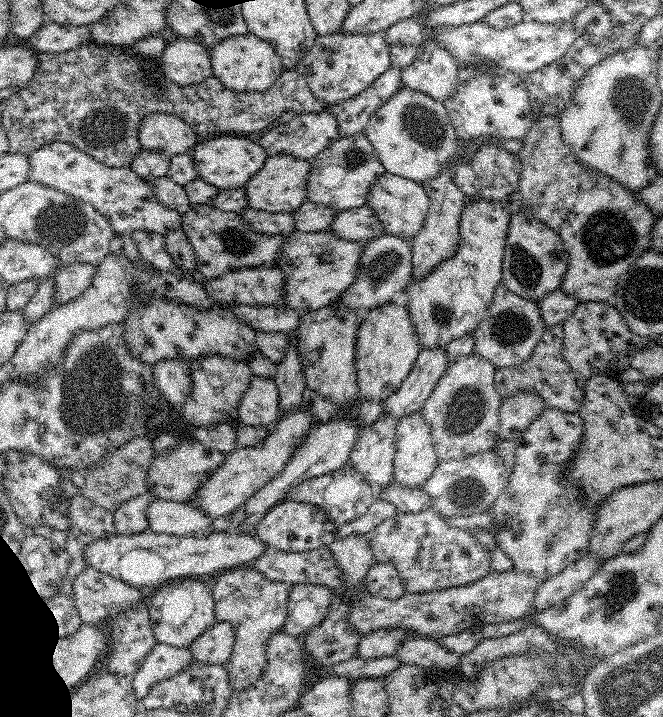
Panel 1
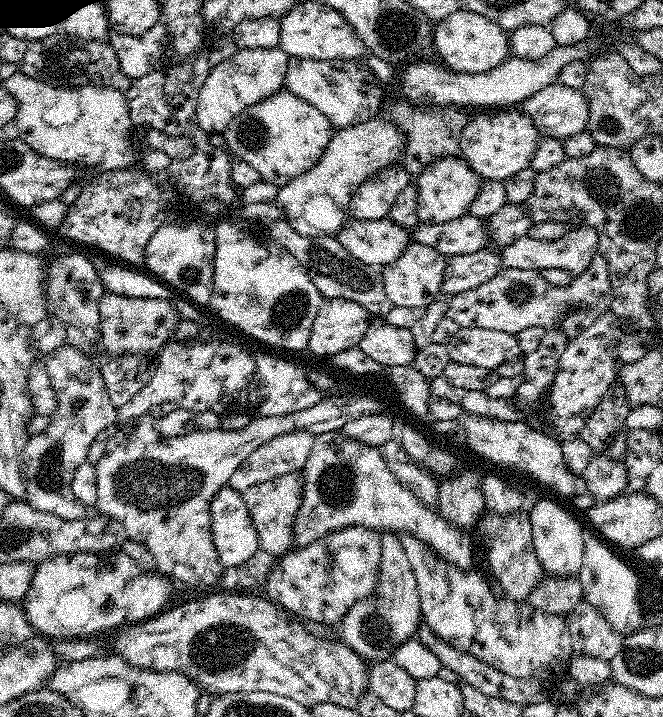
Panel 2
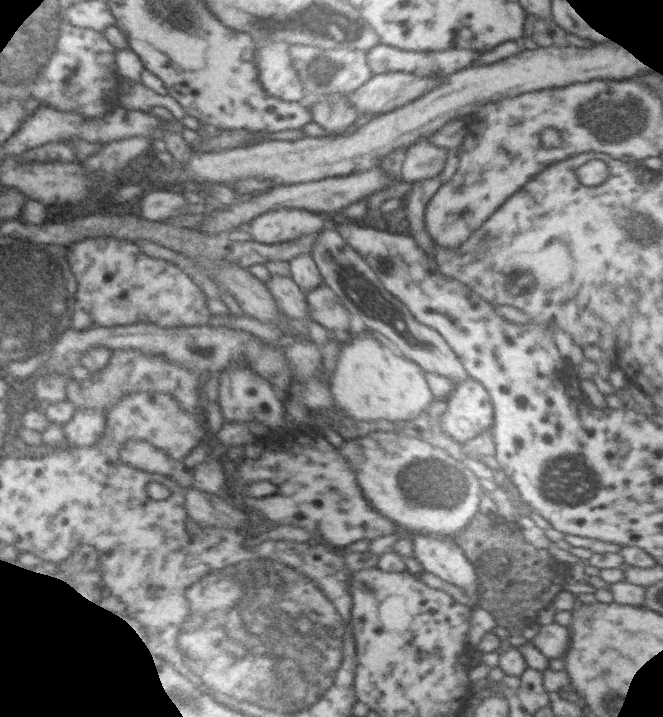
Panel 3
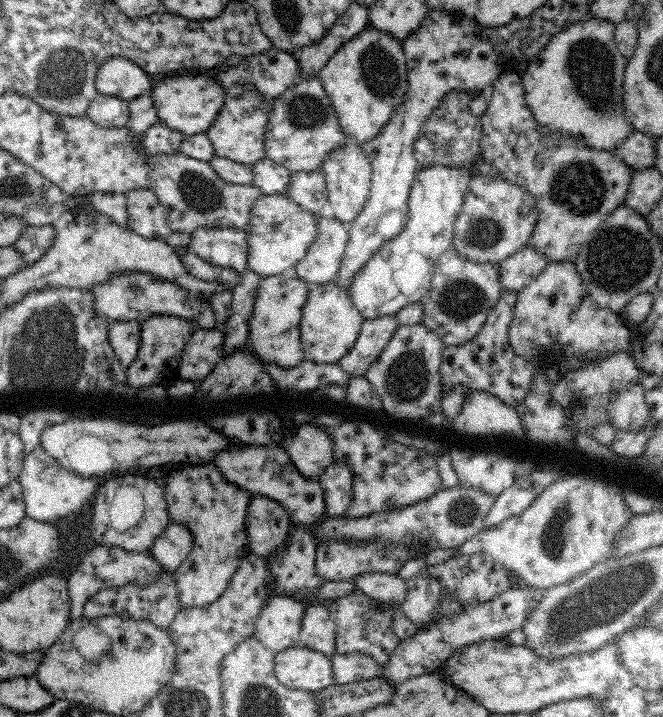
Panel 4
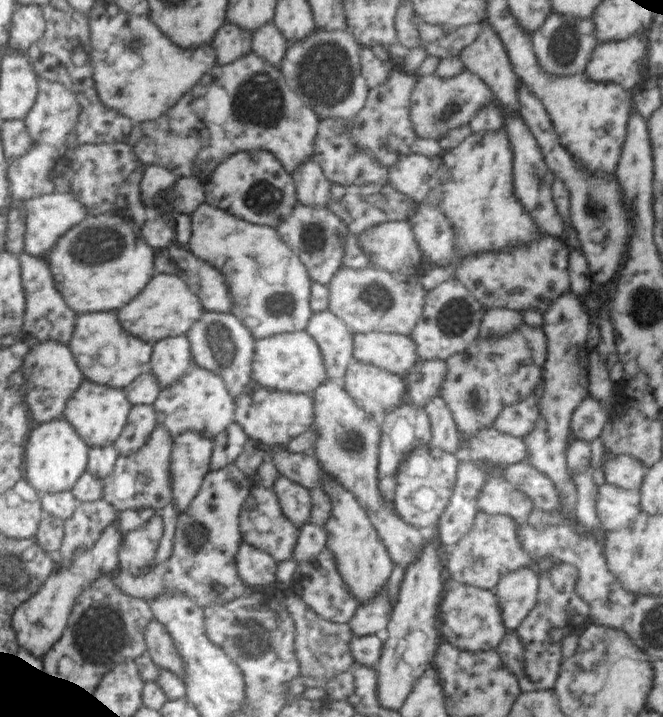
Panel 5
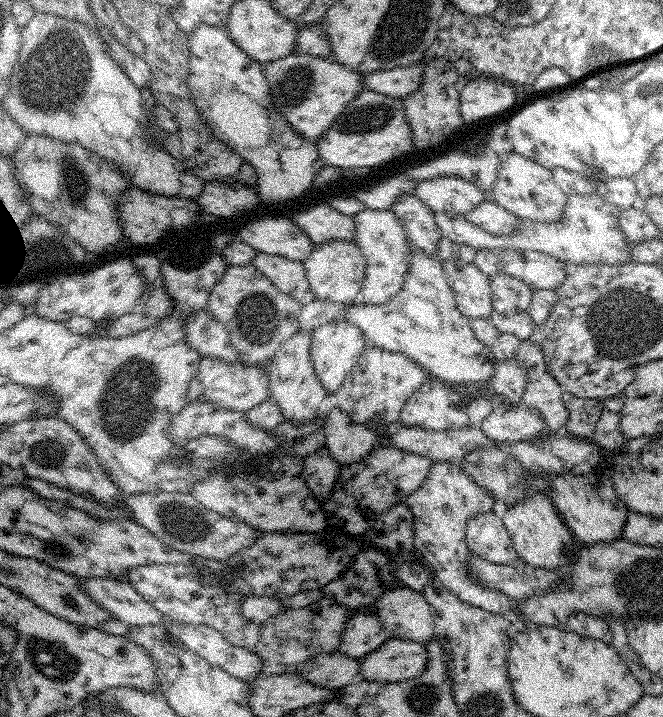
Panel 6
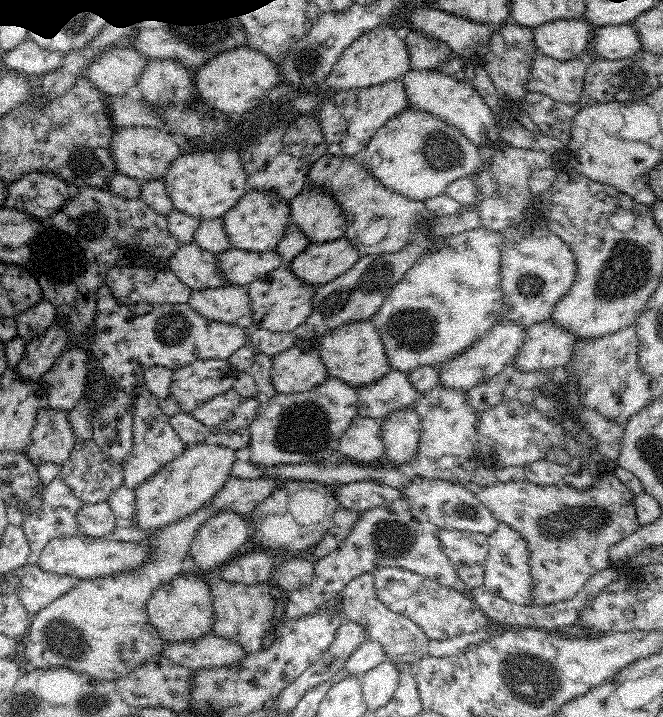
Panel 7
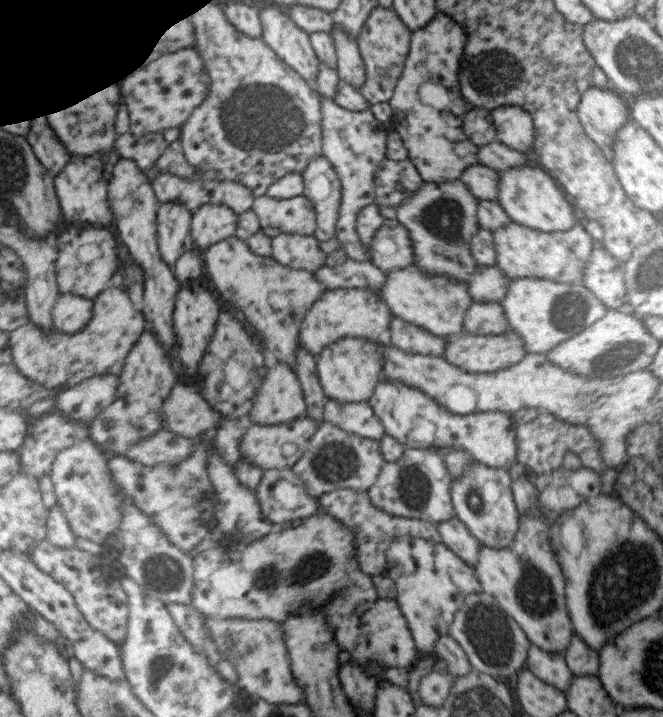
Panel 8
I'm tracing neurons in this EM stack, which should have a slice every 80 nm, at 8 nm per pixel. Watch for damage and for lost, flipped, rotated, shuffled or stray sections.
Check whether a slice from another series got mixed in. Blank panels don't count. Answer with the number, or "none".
3

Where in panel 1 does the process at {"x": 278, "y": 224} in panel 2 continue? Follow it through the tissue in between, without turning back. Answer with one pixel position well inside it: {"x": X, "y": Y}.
{"x": 387, "y": 270}

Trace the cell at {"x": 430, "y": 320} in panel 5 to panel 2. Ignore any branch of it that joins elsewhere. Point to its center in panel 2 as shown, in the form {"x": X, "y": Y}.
{"x": 285, "y": 453}

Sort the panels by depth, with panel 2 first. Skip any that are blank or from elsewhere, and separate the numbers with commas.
2, 7, 5, 1, 4, 8, 6

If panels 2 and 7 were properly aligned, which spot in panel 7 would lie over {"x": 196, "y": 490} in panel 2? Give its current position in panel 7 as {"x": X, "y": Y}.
{"x": 532, "y": 533}

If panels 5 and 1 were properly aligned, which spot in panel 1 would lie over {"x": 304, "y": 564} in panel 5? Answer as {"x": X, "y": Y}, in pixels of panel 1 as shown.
{"x": 196, "y": 435}

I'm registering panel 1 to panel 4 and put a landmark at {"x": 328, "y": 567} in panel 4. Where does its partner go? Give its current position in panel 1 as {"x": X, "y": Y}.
{"x": 378, "y": 643}

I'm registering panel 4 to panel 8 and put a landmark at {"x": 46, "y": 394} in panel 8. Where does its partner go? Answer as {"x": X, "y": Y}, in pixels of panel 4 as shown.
{"x": 254, "y": 572}

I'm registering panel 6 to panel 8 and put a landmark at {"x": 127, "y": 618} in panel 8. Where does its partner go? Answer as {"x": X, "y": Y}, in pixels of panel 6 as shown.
{"x": 152, "y": 567}

